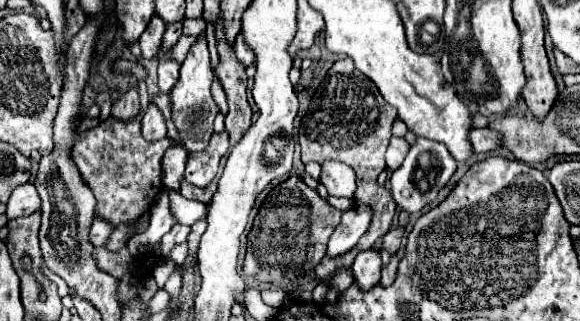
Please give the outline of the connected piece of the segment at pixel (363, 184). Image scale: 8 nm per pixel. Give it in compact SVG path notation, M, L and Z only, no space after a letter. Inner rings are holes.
M348 57L334 63L334 67L328 71L328 75L324 77L324 81L320 83L320 87L316 89L316 93L312 97L310 109L302 119L302 127L300 127L300 135L298 135L298 141L302 147L302 163L310 163L310 161L324 163L328 159L348 163L356 171L356 177L358 177L358 191L356 191L354 203L372 207L370 227L360 237L358 245L338 259L332 259L326 255L318 263L318 267L315 267L314 271L318 279L328 279L328 277L336 275L338 269L350 269L354 257L364 249L372 249L376 245L376 241L392 225L392 219L396 213L396 203L384 187L378 187L376 179L386 169L384 153L386 153L390 137L392 137L394 119L396 119L396 109L384 101L378 87L368 77L364 77L354 67L352 59L348 59Z

